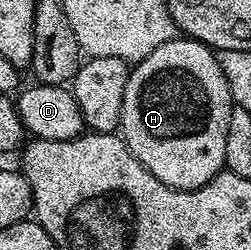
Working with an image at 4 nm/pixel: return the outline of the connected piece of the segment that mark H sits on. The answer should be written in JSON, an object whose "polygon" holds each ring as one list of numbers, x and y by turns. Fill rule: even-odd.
{"polygon":[[177,39,162,43,158,51,150,51,129,72,126,95,122,103,120,129,128,150,162,183,175,189,197,189,224,169,226,159,226,123,234,108,232,92,216,53,200,41]]}

